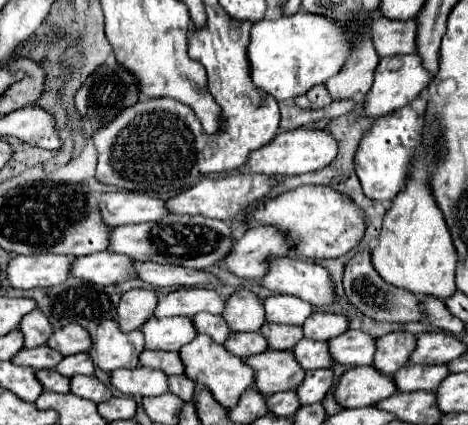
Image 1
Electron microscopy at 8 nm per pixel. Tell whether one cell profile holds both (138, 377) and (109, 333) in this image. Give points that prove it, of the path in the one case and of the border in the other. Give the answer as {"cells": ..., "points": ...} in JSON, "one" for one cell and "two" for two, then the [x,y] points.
{"cells":"two","points":[[110,373],[114,372],[115,370],[123,368],[133,369],[140,365]]}

